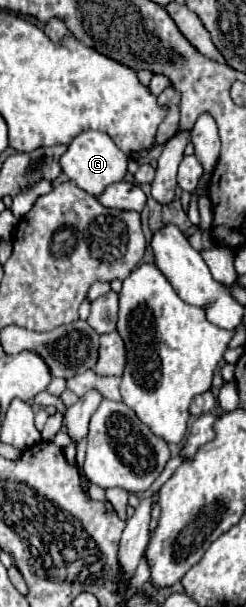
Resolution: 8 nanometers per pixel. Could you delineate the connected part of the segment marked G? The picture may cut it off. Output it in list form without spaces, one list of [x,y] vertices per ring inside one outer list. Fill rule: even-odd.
[[[85,131],[79,137],[75,137],[73,143],[67,147],[67,153],[61,157],[61,169],[85,193],[99,197],[101,191],[109,187],[109,183],[123,181],[127,173],[127,155],[113,143],[109,135],[99,131]]]

